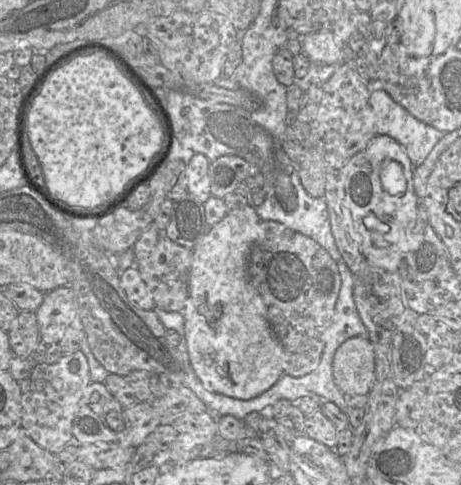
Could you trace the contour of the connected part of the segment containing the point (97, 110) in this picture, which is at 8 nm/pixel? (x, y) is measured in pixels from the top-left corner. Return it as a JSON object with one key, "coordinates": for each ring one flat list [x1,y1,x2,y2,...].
{"coordinates":[[94,52,77,55,68,64,49,76,41,92,33,101,28,114,27,129,24,136,24,154,30,174,36,182,44,184,45,175,47,187,54,196,74,206,93,208,111,200,123,189,128,180,143,172,161,147,161,143,162,129,160,122,148,105,142,92,133,81,124,75,112,59,101,52]]}

